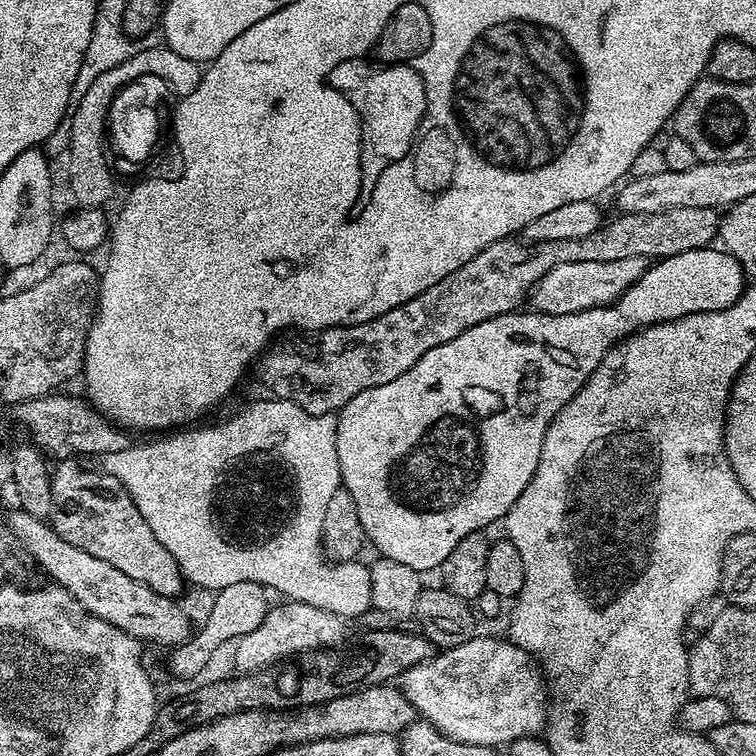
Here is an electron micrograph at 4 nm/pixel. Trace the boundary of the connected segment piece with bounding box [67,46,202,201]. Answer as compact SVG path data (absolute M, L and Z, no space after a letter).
M167 46L159 47L141 47L138 52L130 58L126 58L120 65L114 66L112 70L108 70L104 74L100 74L91 83L86 94L71 109L70 123L67 125L67 128L69 127L68 180L72 183L73 190L70 196L73 201L89 197L91 192L101 193L104 189L108 188L108 182L104 174L104 164L101 164L101 157L106 153L105 140L106 125L108 123L108 107L112 105L112 100L120 89L129 87L129 85L139 81L141 78L168 78L171 77L171 72L176 72L174 92L177 97L190 94L190 90L194 90L194 86L198 86L202 75L201 65L190 58L182 58L182 54L178 54L172 48Z

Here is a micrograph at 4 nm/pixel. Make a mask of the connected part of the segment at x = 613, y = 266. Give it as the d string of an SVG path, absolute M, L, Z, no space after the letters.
M645 257L618 258L618 262L566 262L549 270L539 282L533 285L534 296L536 292L535 311L544 313L545 316L558 314L574 314L587 308L597 308L602 304L615 301L617 296L625 292L633 282L644 273L646 267Z

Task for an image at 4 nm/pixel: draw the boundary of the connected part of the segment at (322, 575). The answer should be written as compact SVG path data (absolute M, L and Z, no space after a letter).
M267 399L250 405L245 412L222 425L221 428L190 432L182 435L180 440L158 440L154 444L136 445L135 443L126 450L106 454L102 457L103 471L110 473L111 476L122 482L122 486L130 494L134 506L138 506L138 514L142 514L146 526L150 526L156 541L171 554L176 562L176 567L180 569L181 577L187 583L189 580L190 583L197 584L200 588L219 590L231 586L239 580L256 580L262 587L279 589L281 597L293 596L300 604L319 606L322 610L334 610L335 613L345 613L349 618L356 618L372 608L369 565L367 563L360 564L359 559L333 562L326 555L324 531L322 530L322 521L326 518L326 506L330 503L334 490L338 490L342 486L340 467L338 466L338 446L336 445L336 416L330 412L315 416L289 400Z

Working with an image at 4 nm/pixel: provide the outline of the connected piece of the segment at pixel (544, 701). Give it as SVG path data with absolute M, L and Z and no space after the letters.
M473 635L457 648L443 649L432 659L408 669L398 680L399 689L424 720L458 742L511 746L518 740L535 737L540 731L543 733L549 720L548 688L544 685L546 676L541 665L511 639L495 640L492 636L480 635Z

